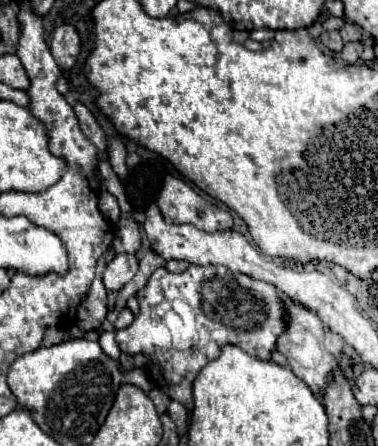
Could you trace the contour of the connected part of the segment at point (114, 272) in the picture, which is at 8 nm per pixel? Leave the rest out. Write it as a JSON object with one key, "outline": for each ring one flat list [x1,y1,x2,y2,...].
{"outline":[[117,255,103,273,103,285,107,291,119,291,125,283,133,279,137,273,137,257,135,255]]}

